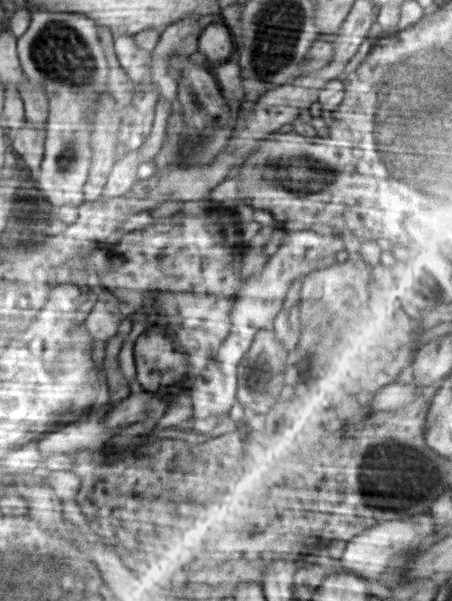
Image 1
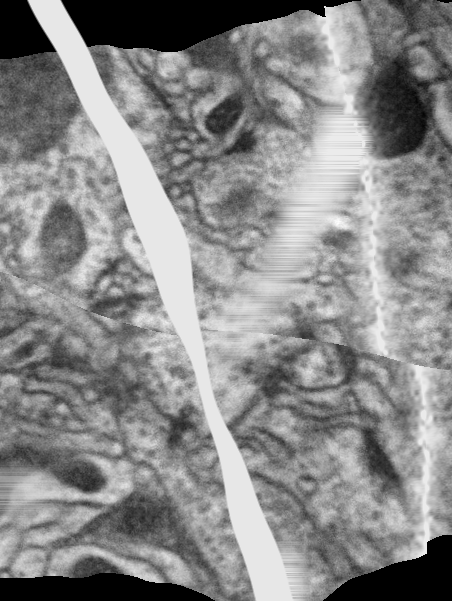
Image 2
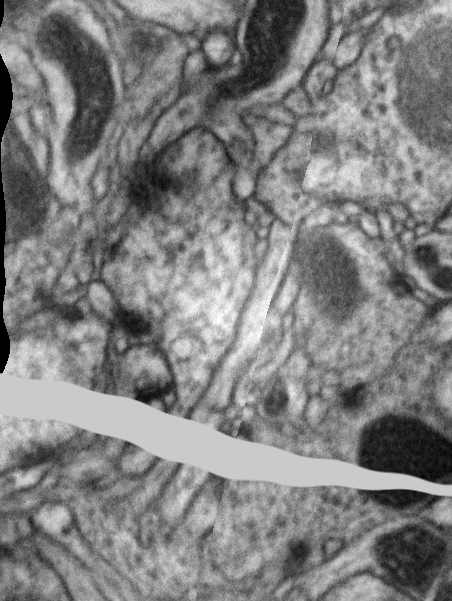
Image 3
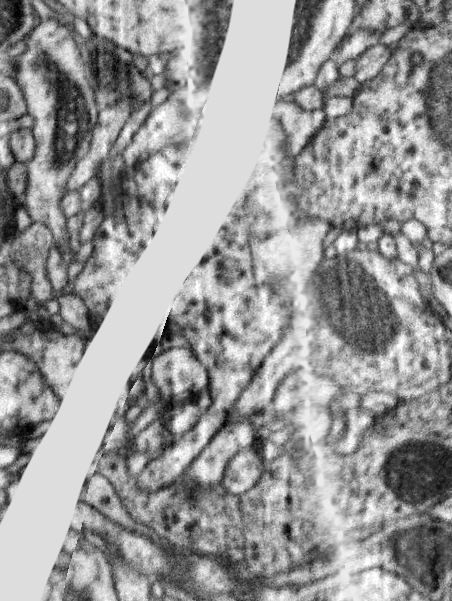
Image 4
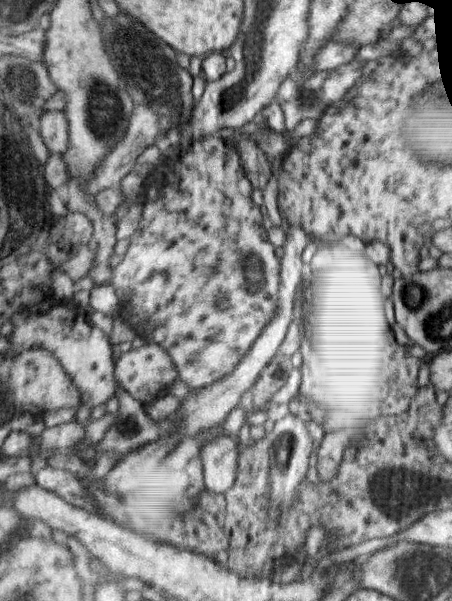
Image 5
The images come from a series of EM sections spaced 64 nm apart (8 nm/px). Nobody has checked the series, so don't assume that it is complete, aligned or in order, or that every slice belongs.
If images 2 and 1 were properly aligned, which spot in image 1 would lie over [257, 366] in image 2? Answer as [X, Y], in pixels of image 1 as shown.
[157, 307]

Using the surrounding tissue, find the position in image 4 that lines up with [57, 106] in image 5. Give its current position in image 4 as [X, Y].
[30, 125]

